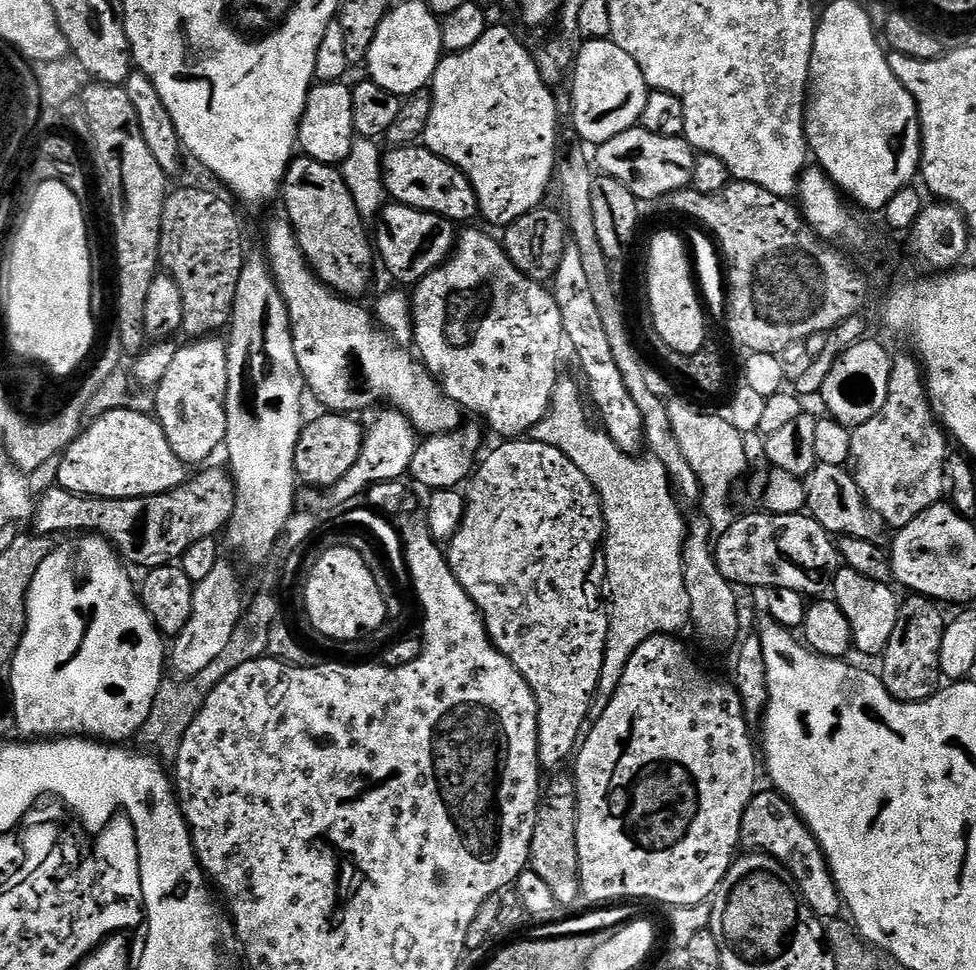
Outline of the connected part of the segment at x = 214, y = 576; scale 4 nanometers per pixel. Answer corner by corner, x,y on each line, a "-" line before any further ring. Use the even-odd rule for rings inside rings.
218,566
206,574
206,578
195,581
194,606
190,610
190,622
170,644
170,668
177,677
185,678
206,669
214,658
218,658
226,646
230,645
231,636
241,623
246,611
246,596
240,593
240,576
232,568

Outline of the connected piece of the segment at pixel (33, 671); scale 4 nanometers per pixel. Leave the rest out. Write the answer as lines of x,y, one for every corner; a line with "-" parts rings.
84,534
73,548
60,548
49,551
48,556
38,566
34,578
30,582
26,616
28,621
24,627
24,637
20,640
18,650
12,659
12,711
11,719
16,719
16,728
24,738
95,738
101,742
128,742
141,731
143,724
150,717
151,706
159,686
166,679
166,640
156,628
156,623
140,603
137,589
132,588
132,580
128,577
129,569
115,548
95,534

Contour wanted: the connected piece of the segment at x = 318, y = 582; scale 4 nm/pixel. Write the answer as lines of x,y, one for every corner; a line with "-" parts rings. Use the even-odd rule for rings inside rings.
343,546
328,548
317,558
312,577
304,584
304,608
309,622
328,640
360,640
388,620
386,602
370,566
354,550

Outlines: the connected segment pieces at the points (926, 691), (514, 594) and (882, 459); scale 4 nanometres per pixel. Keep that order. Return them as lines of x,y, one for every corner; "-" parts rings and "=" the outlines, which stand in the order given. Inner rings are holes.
909,595
901,603
898,622
890,642
886,646
882,663
878,669
880,681
895,700
904,704
917,704
935,696
942,684
940,651
946,627
946,616
940,613
941,605
926,596
=
508,438
500,442
500,445
488,457
486,456
479,461
478,467
467,481
464,517
460,528
446,548
448,564
452,568
454,578
458,578
458,582
466,590
466,594
470,594
470,598
476,604
476,611
484,619
484,625
492,640
492,645
517,668
522,674
522,678
526,678
526,682
534,694
538,706
538,758
541,769
556,768
552,770
560,770
563,769
560,767
567,760
569,763
573,759
574,753
581,743
582,733
588,724
588,711
592,705
592,699
596,696
598,678
602,674
602,662
608,641
609,609
605,604
606,569
602,563
604,511
600,508
598,494
586,478
586,474
582,474
582,470
578,470
578,466
574,466
574,462
570,462
570,458
566,458
566,454
562,454
562,450
558,450
554,446
546,446
546,442
538,442
531,438
=
907,355
893,359
886,406
870,422
851,429
847,462
865,502
892,530
905,528
918,514
941,503
946,492
944,464
950,455
950,440
932,411
923,371
915,355

